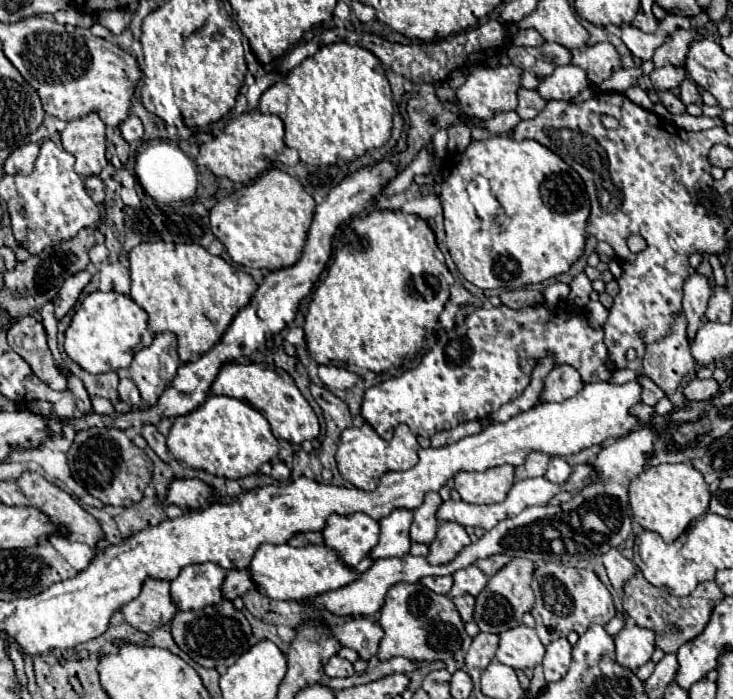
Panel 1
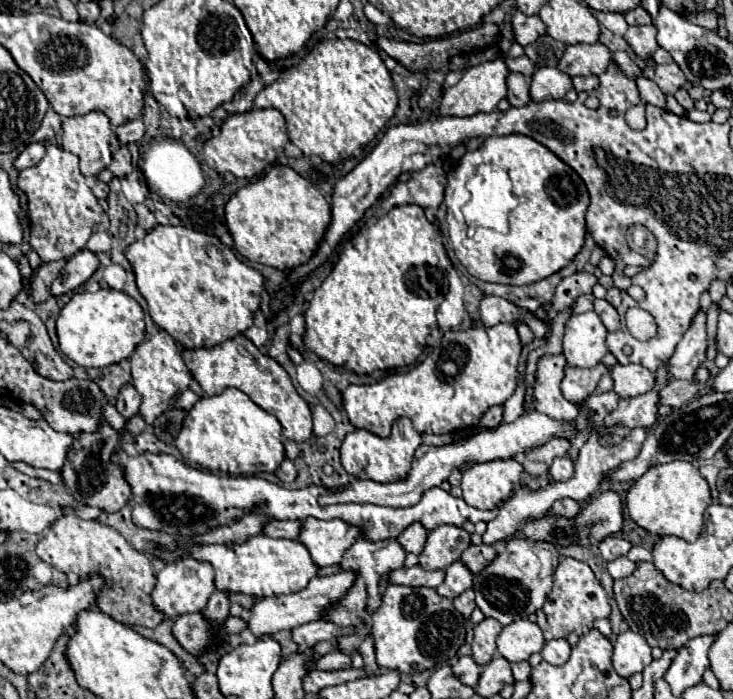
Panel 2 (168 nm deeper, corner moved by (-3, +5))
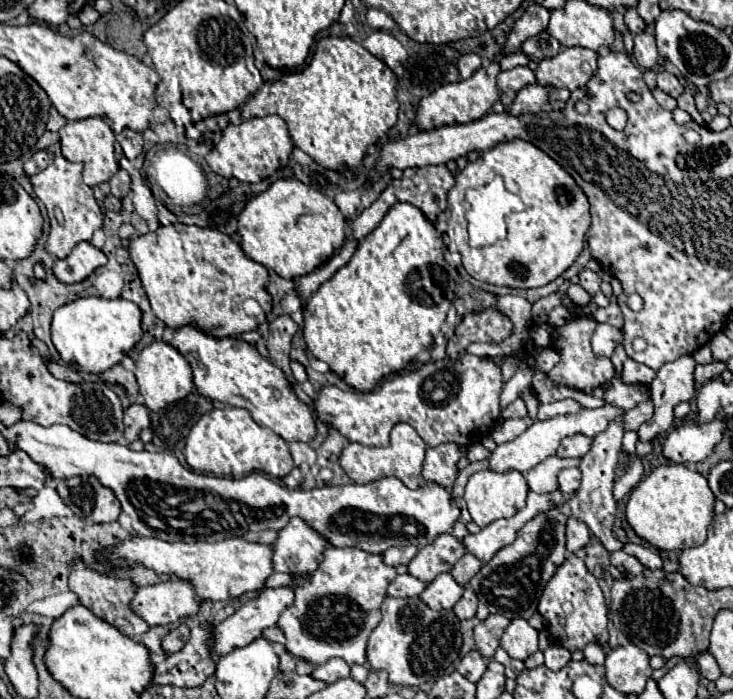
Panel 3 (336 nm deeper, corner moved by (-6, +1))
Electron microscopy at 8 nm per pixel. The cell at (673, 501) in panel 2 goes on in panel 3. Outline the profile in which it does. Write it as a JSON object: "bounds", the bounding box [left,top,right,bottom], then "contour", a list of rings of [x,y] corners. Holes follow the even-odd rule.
{"bounds":[627,464,715,550],"contour":[[[667,464],[655,468],[633,488],[627,500],[627,522],[637,536],[659,550],[683,550],[707,540],[707,528],[713,520],[713,504],[715,498],[703,474],[689,470],[683,464]]]}

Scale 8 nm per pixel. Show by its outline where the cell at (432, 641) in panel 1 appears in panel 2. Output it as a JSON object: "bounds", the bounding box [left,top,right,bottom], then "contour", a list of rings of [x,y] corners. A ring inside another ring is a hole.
{"bounds":[370,586,464,674],"contour":[[[386,586],[382,594],[382,606],[372,614],[370,636],[374,638],[376,660],[380,668],[398,670],[400,674],[418,674],[436,666],[446,664],[452,656],[456,656],[458,648],[464,644],[464,618],[456,612],[454,604],[448,598],[436,596],[432,588],[412,588],[412,586]]]}

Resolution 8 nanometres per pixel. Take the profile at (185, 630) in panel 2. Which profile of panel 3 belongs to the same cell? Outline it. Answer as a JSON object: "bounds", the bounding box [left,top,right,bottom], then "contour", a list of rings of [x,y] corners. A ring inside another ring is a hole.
{"bounds":[163,622,189,654],"contour":[[[183,622],[177,630],[171,630],[163,638],[163,648],[167,654],[175,654],[175,652],[183,650],[183,644],[187,644],[187,640],[189,640],[189,626]]]}

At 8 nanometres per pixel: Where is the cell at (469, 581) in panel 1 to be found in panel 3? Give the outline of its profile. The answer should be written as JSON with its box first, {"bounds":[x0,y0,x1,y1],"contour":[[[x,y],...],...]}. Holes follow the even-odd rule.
{"bounds":[419,572,463,610],"contour":[[[447,572],[439,574],[419,594],[419,598],[433,610],[451,610],[459,602],[459,596],[463,596],[463,586],[459,586]]]}

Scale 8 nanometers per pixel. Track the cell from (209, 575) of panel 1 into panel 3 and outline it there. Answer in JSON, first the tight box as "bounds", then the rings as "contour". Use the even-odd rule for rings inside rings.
{"bounds":[131,578,201,626],"contour":[[[171,578],[167,582],[139,588],[131,606],[149,626],[159,626],[195,616],[201,600],[197,600],[193,584]]]}

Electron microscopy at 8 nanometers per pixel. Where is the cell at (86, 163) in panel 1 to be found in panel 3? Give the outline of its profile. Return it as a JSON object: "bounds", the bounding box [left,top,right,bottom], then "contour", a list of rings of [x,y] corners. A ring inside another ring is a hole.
{"bounds":[59,116,119,186],"contour":[[[101,116],[77,120],[77,122],[67,122],[59,134],[61,134],[63,156],[71,162],[81,162],[85,166],[83,168],[83,182],[87,186],[97,186],[101,182],[109,182],[109,178],[119,168],[119,164],[117,164],[114,154],[113,130],[109,128],[109,124]]]}

